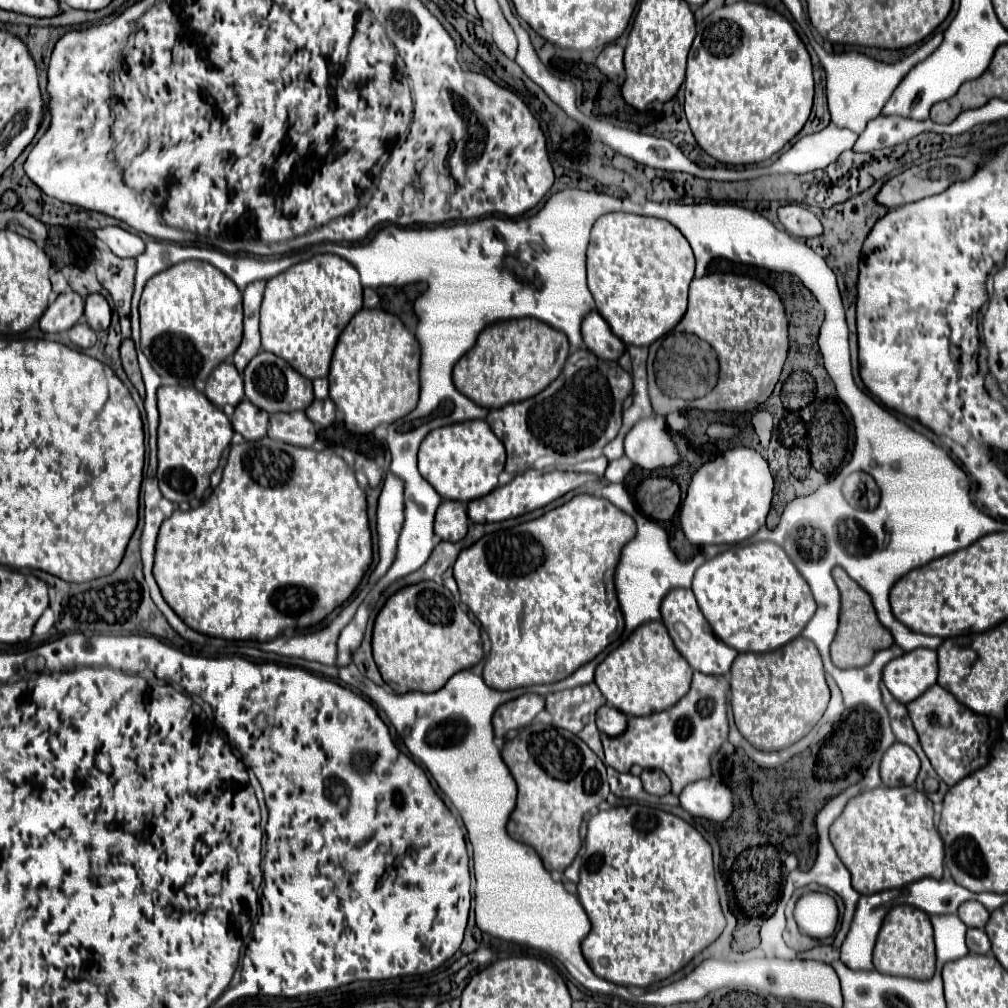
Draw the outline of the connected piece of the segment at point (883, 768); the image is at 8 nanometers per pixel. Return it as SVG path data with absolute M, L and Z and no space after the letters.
M896 742L884 752L880 764L880 776L884 786L912 786L918 772L920 758L910 746Z

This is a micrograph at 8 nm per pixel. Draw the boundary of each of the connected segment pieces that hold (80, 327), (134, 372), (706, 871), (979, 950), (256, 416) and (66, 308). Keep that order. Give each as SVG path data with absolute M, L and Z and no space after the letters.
M78 322L70 332L70 340L74 346L78 348L92 348L96 344L96 332L86 324L86 322Z
M124 340L120 346L120 356L122 356L122 366L130 378L130 382L134 384L134 388L138 392L144 394L144 382L142 382L142 374L140 374L140 366L136 360L136 350L134 350L134 342L132 340Z
M620 806L598 812L588 820L578 898L592 922L592 930L582 942L584 958L596 976L622 986L648 988L670 978L726 928L716 892L710 844L686 820L650 806Z
M970 928L966 934L966 944L968 944L968 950L974 954L988 954L990 952L990 940L984 930Z
M244 398L236 406L236 412L232 416L232 426L238 434L244 436L244 440L260 440L266 436L268 430L268 412L258 410Z
M72 290L60 294L40 318L40 328L44 332L64 332L70 330L84 314L84 298Z

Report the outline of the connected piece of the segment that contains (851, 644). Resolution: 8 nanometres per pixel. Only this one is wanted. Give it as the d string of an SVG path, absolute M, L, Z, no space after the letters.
M834 568L832 572L840 594L842 594L842 610L840 610L840 628L832 642L832 662L838 668L860 668L872 662L874 654L890 648L894 644L894 638L888 628L884 628L876 616L876 610L872 606L872 598L866 590L862 590L842 568Z

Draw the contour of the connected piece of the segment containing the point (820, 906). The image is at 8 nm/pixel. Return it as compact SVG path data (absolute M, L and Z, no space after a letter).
M806 892L798 898L794 908L798 928L816 940L824 940L834 934L838 922L836 900L826 892Z

